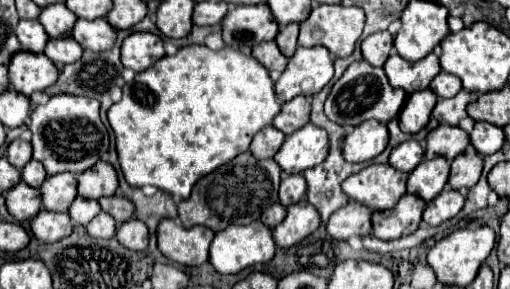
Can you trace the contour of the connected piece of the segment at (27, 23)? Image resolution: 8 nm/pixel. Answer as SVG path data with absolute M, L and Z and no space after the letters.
M20 20L16 26L16 38L18 38L22 50L34 52L34 54L42 52L48 42L48 34L44 32L44 28L38 20Z

